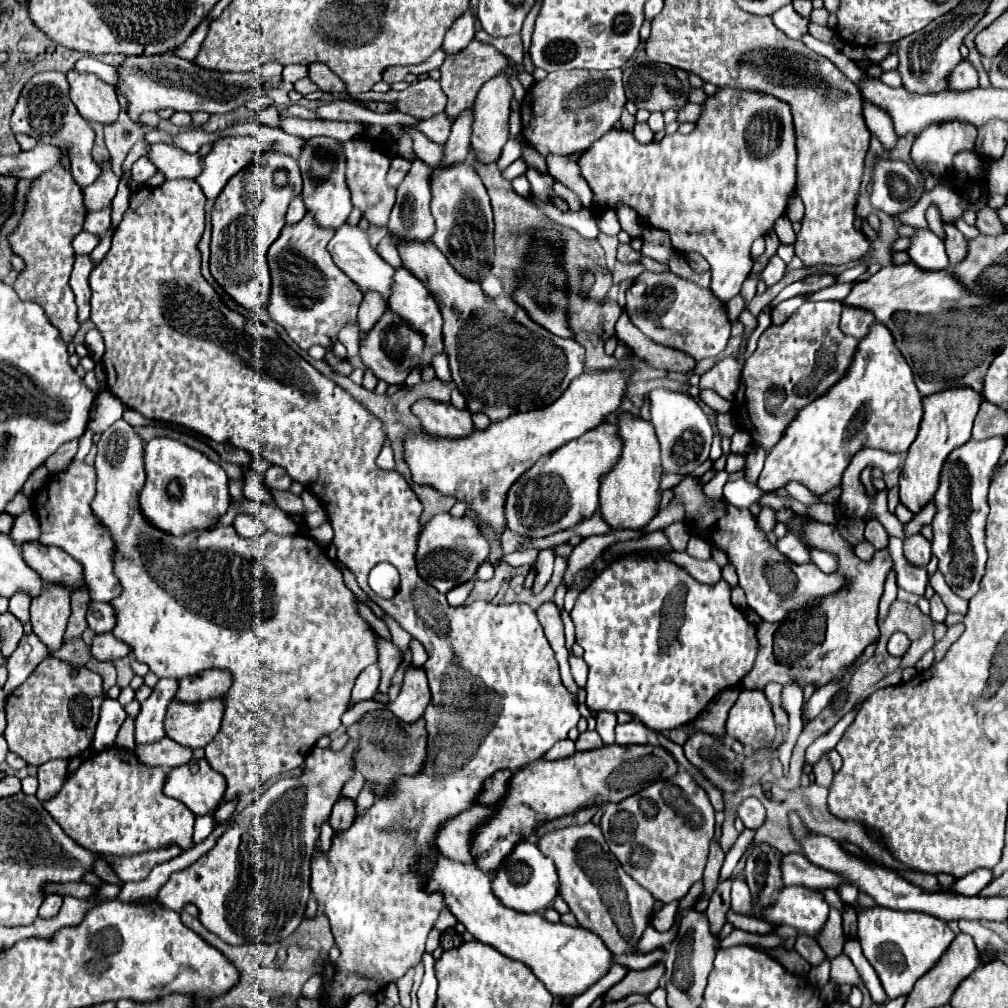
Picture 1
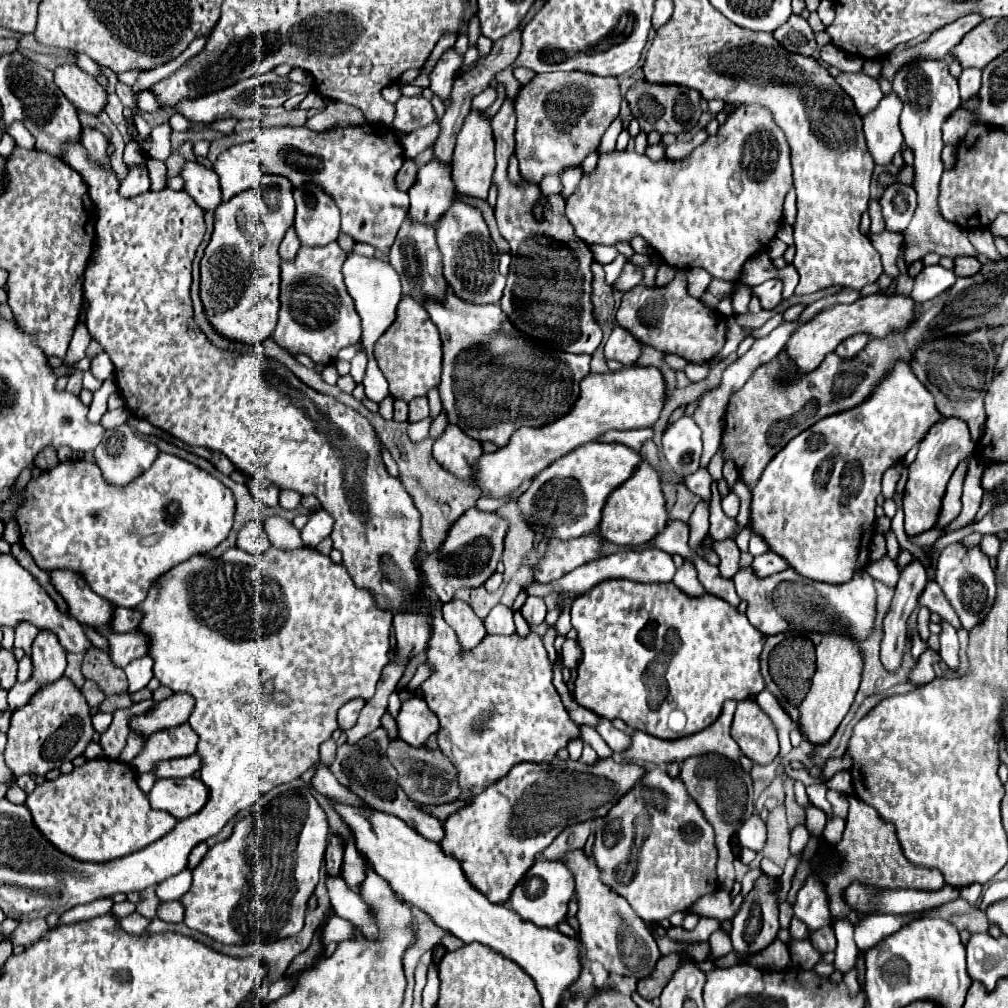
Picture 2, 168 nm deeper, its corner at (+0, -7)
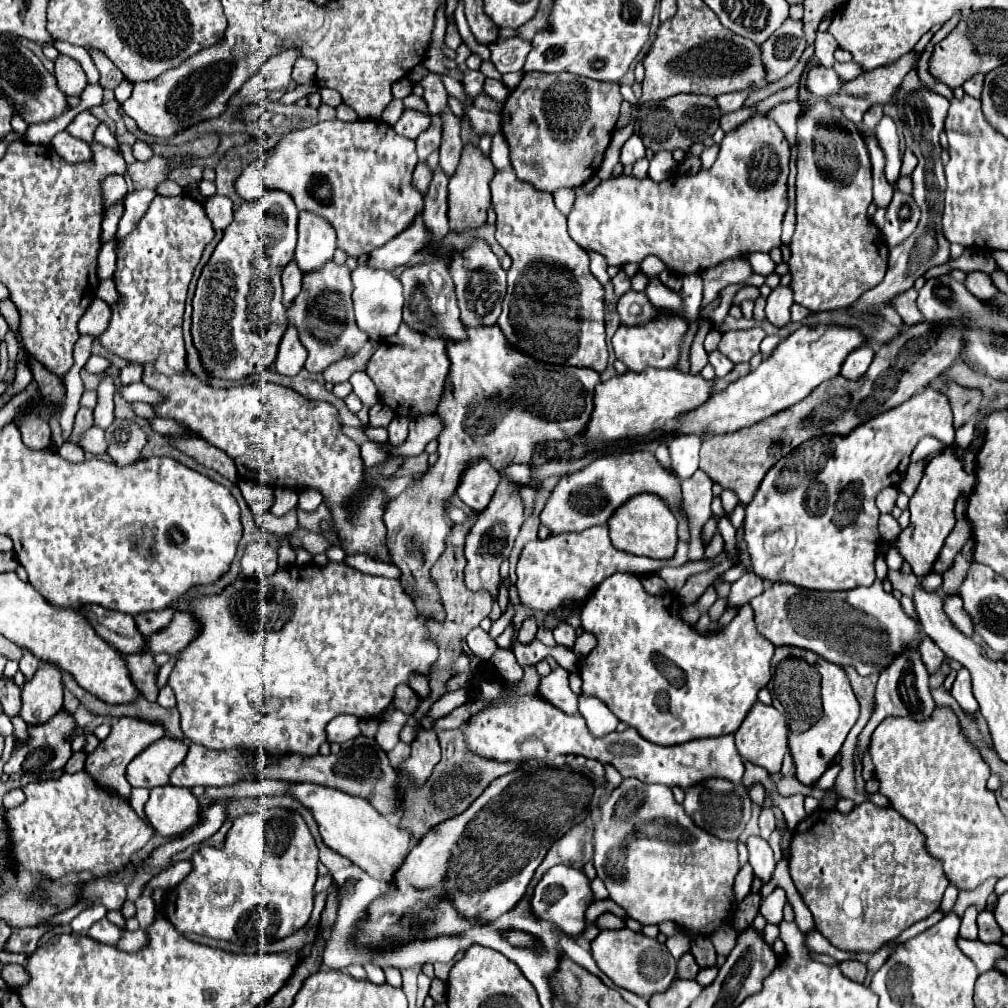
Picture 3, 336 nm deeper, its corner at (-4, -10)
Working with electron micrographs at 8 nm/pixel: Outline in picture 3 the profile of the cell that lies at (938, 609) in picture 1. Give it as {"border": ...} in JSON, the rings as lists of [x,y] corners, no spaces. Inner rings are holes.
{"border":[[[961,669],[957,673],[957,679],[955,679],[953,689],[951,689],[951,695],[955,697],[955,701],[959,703],[959,707],[963,709],[963,713],[967,713],[969,717],[975,719],[979,705],[977,705],[973,693],[971,693],[971,675],[969,675],[967,669]]]}

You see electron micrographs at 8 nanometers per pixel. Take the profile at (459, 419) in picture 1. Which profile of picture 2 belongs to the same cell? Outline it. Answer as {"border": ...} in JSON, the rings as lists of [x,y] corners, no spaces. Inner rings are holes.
{"border":[[[449,424],[445,428],[445,432],[435,440],[435,446],[433,446],[433,458],[449,472],[453,472],[455,476],[459,478],[469,478],[473,480],[473,474],[475,474],[475,462],[477,462],[477,456],[481,456],[481,446],[479,444],[473,444],[477,440],[473,440],[471,436],[467,436],[459,426],[455,424]]]}

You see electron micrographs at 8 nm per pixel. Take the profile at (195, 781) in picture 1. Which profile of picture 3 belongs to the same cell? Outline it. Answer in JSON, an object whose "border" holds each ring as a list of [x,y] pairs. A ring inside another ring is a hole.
{"border":[[[155,787],[145,803],[145,817],[157,835],[177,835],[199,821],[197,797],[183,787]]]}

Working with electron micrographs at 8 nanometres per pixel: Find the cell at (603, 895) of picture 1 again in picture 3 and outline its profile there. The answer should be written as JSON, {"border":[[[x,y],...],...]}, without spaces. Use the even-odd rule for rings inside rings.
{"border":[[[631,929],[621,931],[601,931],[597,939],[591,943],[593,959],[597,961],[597,967],[617,985],[627,991],[633,991],[635,995],[649,997],[657,991],[665,991],[677,973],[677,961],[667,951],[663,943],[657,939],[645,937],[643,933],[635,933]]]}

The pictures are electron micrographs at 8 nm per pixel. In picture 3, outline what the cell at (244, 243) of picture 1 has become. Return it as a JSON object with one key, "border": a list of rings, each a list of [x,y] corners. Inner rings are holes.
{"border":[[[267,193],[257,201],[235,209],[235,221],[227,227],[197,283],[193,297],[193,345],[209,377],[241,381],[247,375],[267,371],[277,357],[287,313],[281,303],[281,271],[293,259],[297,241],[297,209],[289,195]]]}

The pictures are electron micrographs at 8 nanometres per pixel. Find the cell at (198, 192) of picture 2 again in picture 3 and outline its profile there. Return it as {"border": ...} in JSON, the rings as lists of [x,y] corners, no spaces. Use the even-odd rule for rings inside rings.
{"border":[[[223,195],[211,197],[205,203],[205,211],[215,231],[225,231],[233,221],[233,201],[229,201],[229,197],[223,197]]]}

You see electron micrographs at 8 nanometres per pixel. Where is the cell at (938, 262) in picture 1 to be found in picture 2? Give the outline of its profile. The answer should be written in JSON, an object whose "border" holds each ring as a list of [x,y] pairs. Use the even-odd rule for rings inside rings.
{"border":[[[941,264],[923,266],[923,270],[915,276],[915,286],[913,286],[911,298],[917,304],[927,302],[927,300],[935,298],[937,294],[941,294],[943,290],[947,290],[949,286],[953,286],[953,282],[955,282],[953,270],[947,270]]]}

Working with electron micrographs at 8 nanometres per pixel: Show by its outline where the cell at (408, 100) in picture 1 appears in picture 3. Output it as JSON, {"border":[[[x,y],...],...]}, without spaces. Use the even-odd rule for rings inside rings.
{"border":[[[407,109],[403,111],[401,119],[393,125],[393,129],[407,137],[407,139],[417,139],[419,133],[423,133],[427,127],[431,125],[431,117],[429,115],[423,115],[419,111],[413,111],[413,109]]]}

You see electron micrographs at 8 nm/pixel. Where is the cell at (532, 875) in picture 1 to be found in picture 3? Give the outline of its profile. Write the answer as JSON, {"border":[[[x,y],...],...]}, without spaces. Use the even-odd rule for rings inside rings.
{"border":[[[555,865],[549,869],[543,879],[535,887],[535,895],[531,899],[531,909],[539,919],[545,919],[565,931],[569,937],[577,937],[585,931],[585,911],[593,903],[591,881],[585,877],[581,869],[569,869],[565,865]]]}

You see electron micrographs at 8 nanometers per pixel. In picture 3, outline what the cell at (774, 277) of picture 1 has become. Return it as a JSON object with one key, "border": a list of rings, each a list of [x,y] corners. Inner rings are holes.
{"border":[[[775,287],[771,291],[771,295],[767,297],[767,307],[765,307],[765,315],[767,321],[773,323],[775,327],[785,327],[791,321],[789,315],[789,307],[793,305],[793,291],[789,287]]]}

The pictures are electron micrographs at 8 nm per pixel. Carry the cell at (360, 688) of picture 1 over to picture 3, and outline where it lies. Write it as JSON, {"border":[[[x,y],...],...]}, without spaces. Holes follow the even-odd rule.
{"border":[[[339,715],[325,727],[327,743],[345,743],[349,739],[355,739],[359,731],[359,719],[353,715]]]}

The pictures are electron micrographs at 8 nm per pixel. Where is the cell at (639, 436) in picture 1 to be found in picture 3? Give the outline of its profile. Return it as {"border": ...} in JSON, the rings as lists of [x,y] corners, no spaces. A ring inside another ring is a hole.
{"border":[[[643,493],[643,495],[631,497],[625,505],[617,509],[617,513],[613,513],[613,517],[609,519],[609,537],[613,547],[625,553],[643,555],[651,559],[671,559],[675,555],[677,541],[679,541],[677,519],[669,511],[669,507],[665,507],[663,499],[659,499],[657,495]]]}

